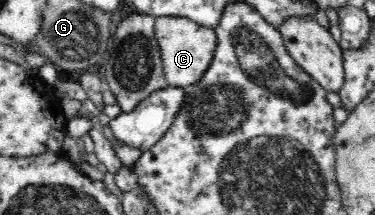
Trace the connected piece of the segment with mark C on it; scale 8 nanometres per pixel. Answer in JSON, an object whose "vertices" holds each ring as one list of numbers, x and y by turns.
{"vertices":[[164,16,156,19,154,33,161,49,162,70,168,86,184,89,201,81,211,65,217,48,217,35,214,29,195,24,187,17]]}

